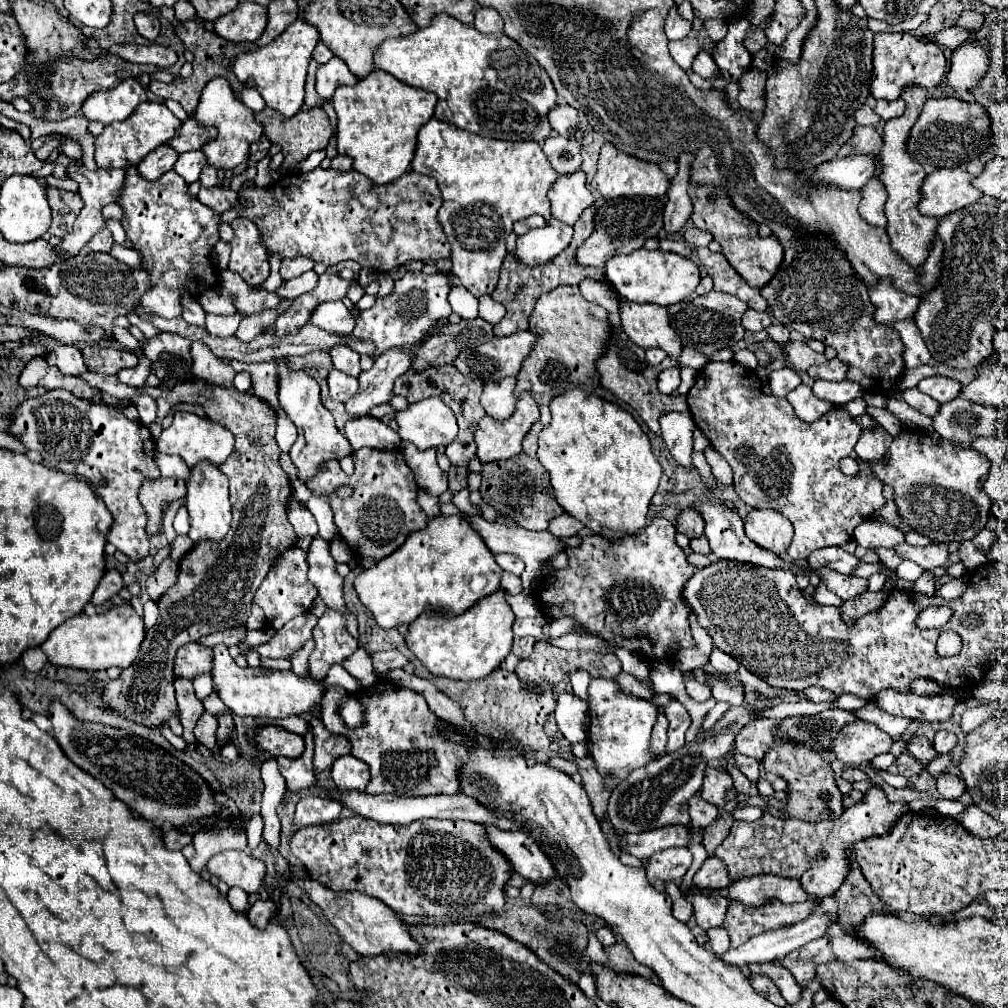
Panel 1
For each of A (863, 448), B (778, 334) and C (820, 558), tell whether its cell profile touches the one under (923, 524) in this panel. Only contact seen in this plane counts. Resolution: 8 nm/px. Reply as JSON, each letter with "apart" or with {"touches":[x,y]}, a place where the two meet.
{"A":{"touches":[885,453]},"B":"apart","C":"apart"}

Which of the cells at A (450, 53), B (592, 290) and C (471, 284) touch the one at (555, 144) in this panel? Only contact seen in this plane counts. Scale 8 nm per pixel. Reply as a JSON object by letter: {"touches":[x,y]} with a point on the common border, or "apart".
{"A":{"touches":[547,138]},"B":"apart","C":{"touches":[548,160]}}

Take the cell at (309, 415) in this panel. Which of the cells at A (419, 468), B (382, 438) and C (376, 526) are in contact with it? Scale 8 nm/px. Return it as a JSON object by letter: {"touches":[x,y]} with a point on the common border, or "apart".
{"A":"apart","B":{"touches":[348,440]},"C":{"touches":[326,461]}}

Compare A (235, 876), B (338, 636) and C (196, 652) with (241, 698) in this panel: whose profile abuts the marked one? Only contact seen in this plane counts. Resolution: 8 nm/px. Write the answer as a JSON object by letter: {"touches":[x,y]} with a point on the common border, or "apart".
{"A":"apart","B":{"touches":[315,677]},"C":{"touches":[212,658]}}

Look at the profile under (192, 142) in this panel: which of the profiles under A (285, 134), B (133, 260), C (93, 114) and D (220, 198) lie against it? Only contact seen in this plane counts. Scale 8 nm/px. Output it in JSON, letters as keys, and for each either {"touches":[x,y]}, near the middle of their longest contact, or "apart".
{"A":"apart","B":"apart","C":"apart","D":"apart"}

